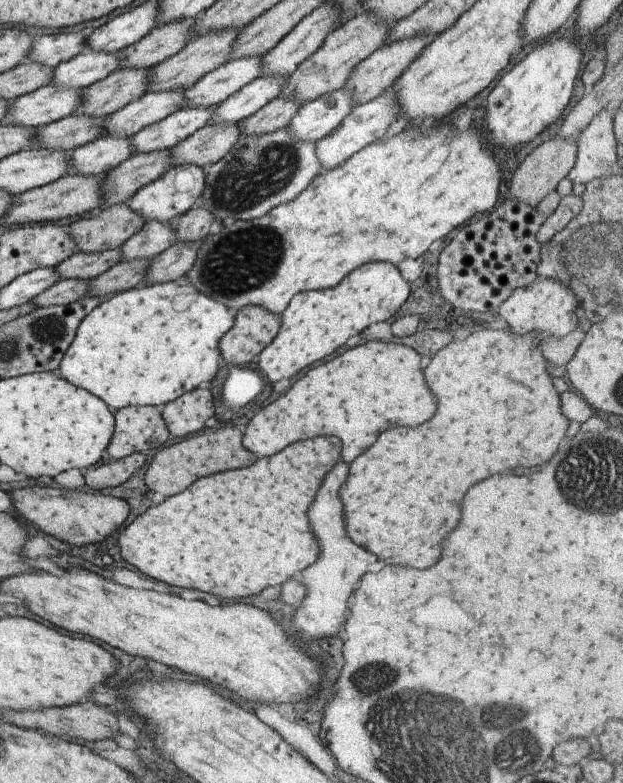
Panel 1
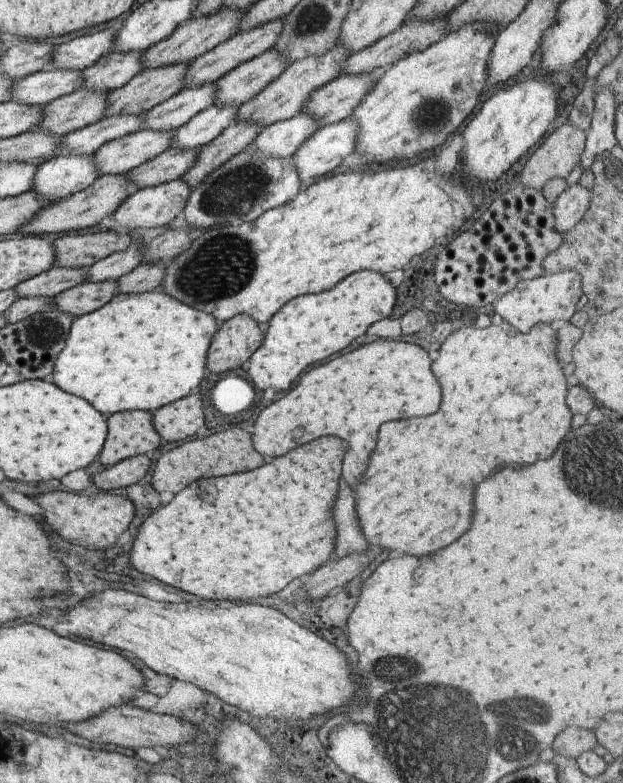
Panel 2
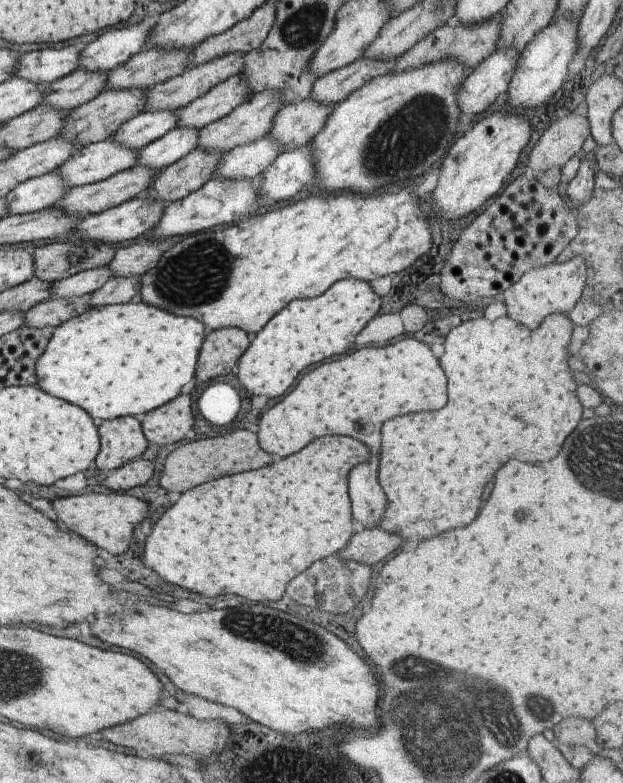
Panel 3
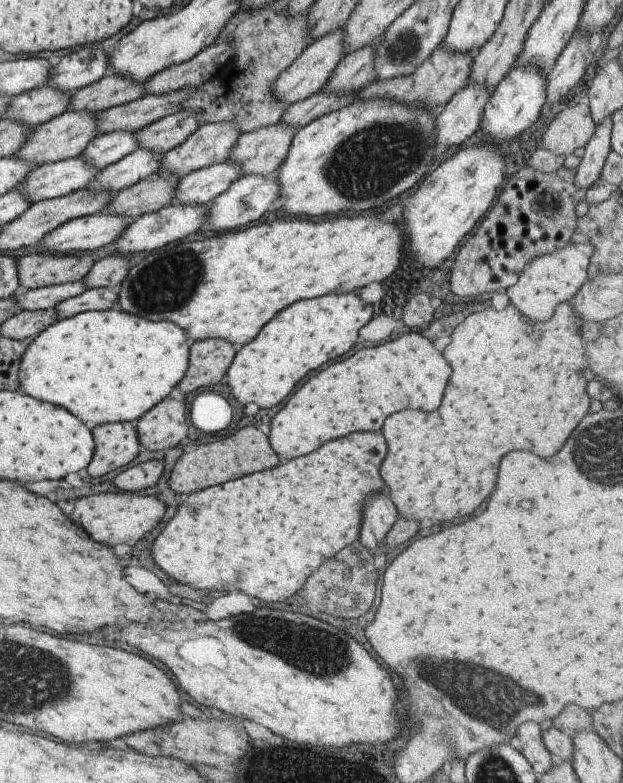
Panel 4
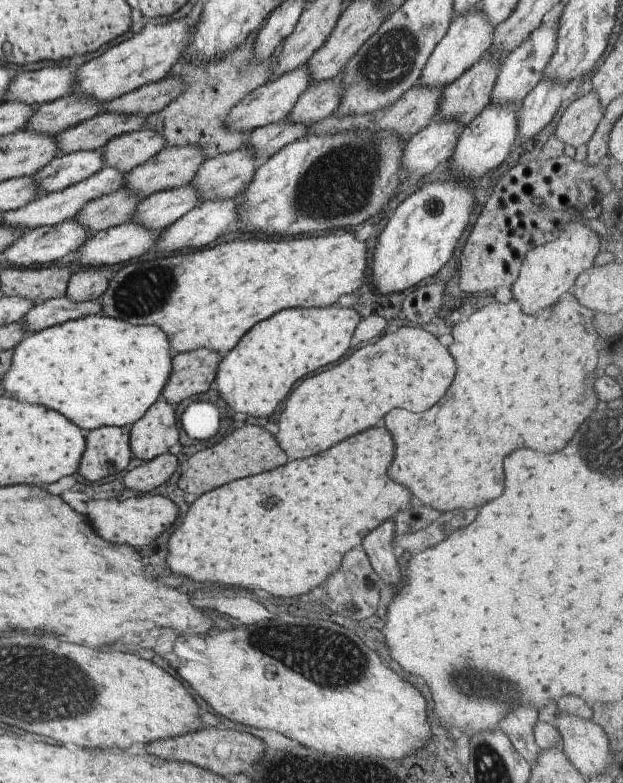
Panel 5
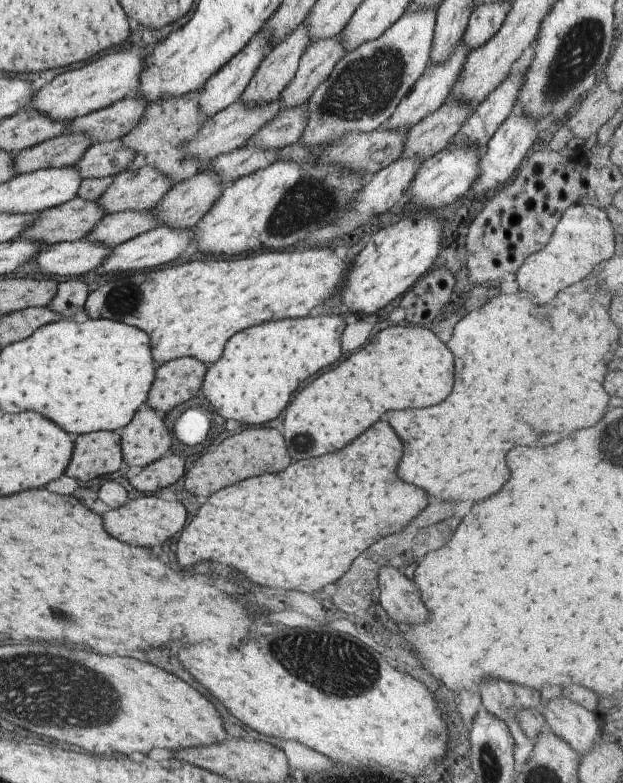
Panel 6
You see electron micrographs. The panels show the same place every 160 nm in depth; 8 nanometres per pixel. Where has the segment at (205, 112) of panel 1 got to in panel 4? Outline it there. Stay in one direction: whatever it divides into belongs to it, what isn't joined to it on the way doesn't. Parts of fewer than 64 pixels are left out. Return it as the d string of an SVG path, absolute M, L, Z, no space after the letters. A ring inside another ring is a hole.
M77 156L31 169L12 190L33 204L85 189L98 172Z

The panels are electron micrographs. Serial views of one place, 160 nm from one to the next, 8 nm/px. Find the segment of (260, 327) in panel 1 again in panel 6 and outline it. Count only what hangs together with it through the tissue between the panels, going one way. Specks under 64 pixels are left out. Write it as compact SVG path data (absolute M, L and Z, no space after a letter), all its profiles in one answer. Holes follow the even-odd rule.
M179 357L156 366L145 404L163 415L199 393L206 368L194 358Z

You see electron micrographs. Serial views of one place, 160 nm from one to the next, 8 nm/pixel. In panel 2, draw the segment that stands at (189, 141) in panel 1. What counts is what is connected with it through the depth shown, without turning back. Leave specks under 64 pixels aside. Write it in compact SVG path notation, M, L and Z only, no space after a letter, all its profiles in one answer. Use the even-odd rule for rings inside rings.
M165 149L155 158L128 170L128 182L133 190L139 190L179 179L192 165L199 149Z

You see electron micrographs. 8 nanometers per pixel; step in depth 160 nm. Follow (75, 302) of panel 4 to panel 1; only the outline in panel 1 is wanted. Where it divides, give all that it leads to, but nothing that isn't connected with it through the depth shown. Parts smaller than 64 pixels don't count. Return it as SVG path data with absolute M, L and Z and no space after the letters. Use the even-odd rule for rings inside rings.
M177 243L168 250L163 250L149 262L144 275L144 282L149 285L177 281L184 276L192 265L197 248L202 243Z

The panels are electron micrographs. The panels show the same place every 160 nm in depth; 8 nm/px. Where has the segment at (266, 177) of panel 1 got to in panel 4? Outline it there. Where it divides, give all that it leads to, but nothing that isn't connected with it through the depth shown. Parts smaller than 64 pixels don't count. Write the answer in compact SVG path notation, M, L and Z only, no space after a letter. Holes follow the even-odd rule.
M169 204L161 207L159 210L139 215L135 219L128 222L123 227L120 235L114 238L113 246L115 254L127 257L127 254L135 254L135 252L153 252L161 249L165 244L171 244L175 240L181 240L188 234L193 234L199 228L203 228L206 218L204 212L208 205L179 205Z

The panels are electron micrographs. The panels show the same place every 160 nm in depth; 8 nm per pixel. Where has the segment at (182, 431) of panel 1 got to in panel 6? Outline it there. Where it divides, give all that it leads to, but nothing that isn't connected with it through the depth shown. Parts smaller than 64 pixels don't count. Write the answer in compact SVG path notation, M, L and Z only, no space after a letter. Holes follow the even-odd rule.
M143 403L131 417L131 420L119 430L119 444L121 458L127 466L143 468L153 461L160 459L169 450L169 432L163 425L162 415L150 409Z

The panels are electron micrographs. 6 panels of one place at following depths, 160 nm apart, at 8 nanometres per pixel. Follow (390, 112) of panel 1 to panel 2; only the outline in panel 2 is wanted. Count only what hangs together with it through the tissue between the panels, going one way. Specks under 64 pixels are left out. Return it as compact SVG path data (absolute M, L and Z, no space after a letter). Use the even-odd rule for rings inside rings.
M343 119L313 131L292 154L299 182L329 174L342 158L354 152L358 126L351 119Z

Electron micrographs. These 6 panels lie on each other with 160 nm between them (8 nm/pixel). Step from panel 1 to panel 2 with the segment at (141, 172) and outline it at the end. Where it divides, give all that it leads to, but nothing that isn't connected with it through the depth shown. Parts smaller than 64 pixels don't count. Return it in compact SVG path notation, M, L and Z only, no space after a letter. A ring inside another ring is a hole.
M128 172L123 175L103 175L89 183L81 192L67 195L61 200L41 207L27 222L19 226L23 235L41 235L49 232L67 232L68 230L83 230L101 222L107 214L119 206L119 203L133 191L128 182Z

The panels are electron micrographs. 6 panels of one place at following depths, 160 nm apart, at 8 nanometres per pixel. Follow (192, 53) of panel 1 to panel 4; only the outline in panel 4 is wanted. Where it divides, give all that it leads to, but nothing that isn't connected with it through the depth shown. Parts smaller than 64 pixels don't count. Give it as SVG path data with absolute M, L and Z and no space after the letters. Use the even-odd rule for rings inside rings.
M67 111L50 118L47 122L32 127L22 145L10 156L24 161L29 167L38 167L45 163L77 157L89 140L97 134L94 121L96 114L85 111Z

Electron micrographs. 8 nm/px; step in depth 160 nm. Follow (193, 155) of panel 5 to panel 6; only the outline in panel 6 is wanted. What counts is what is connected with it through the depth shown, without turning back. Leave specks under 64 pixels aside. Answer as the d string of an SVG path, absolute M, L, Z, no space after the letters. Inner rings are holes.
M144 166L136 171L121 171L98 198L105 215L121 211L151 211L172 186L157 169Z

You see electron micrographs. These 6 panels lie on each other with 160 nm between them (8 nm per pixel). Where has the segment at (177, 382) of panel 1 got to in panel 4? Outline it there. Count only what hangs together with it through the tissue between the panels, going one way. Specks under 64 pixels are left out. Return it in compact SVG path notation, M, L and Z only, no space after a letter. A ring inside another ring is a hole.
M117 306L106 311L87 311L76 314L71 318L57 320L53 324L45 327L37 336L32 337L32 341L25 347L21 355L16 380L18 381L19 391L38 401L45 401L52 405L60 406L69 414L78 418L89 430L95 425L103 423L120 423L121 421L134 422L141 415L144 415L155 404L162 401L173 390L173 387L181 380L182 374L185 374L188 365L188 348L190 342L184 335L184 331L173 325L169 321L150 321L138 316L123 312Z

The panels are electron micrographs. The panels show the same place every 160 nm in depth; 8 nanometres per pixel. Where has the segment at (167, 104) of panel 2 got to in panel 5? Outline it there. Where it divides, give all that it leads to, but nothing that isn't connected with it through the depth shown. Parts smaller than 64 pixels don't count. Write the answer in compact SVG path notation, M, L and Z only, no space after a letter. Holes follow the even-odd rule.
M100 150L77 151L53 157L45 166L30 175L36 196L59 192L89 178L103 167L102 162Z

